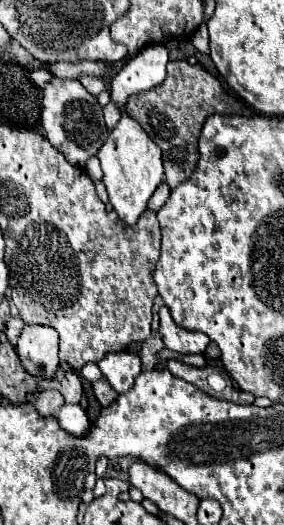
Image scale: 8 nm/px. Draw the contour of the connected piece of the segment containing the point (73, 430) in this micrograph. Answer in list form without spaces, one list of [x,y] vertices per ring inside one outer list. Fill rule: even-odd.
[[[64,405],[58,411],[56,419],[58,419],[58,425],[66,429],[68,435],[72,437],[82,437],[84,431],[90,429],[90,419],[80,405]]]

